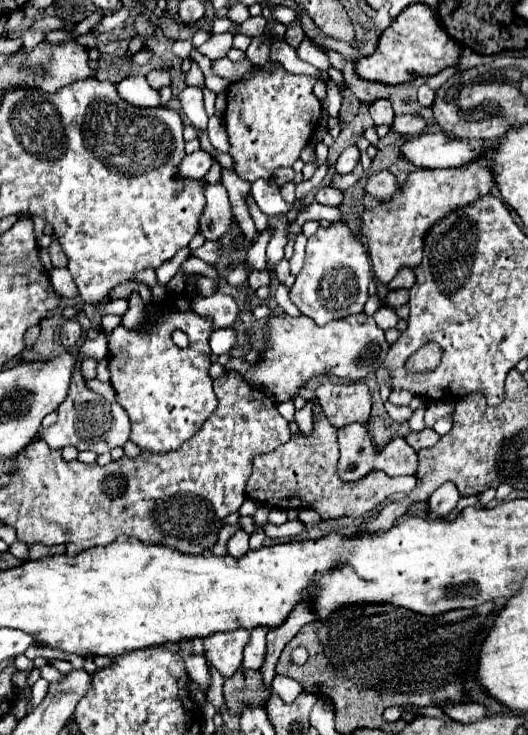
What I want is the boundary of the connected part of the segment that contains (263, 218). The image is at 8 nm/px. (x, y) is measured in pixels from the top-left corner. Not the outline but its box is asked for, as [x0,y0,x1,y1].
[247,196,268,231]

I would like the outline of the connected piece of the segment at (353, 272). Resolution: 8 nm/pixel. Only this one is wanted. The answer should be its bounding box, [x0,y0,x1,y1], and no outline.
[290,221,370,325]

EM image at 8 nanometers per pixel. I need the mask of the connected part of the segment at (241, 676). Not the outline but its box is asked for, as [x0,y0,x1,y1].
[224,669,270,717]

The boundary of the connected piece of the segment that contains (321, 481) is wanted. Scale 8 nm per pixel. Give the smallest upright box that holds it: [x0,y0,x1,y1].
[246,407,416,519]

